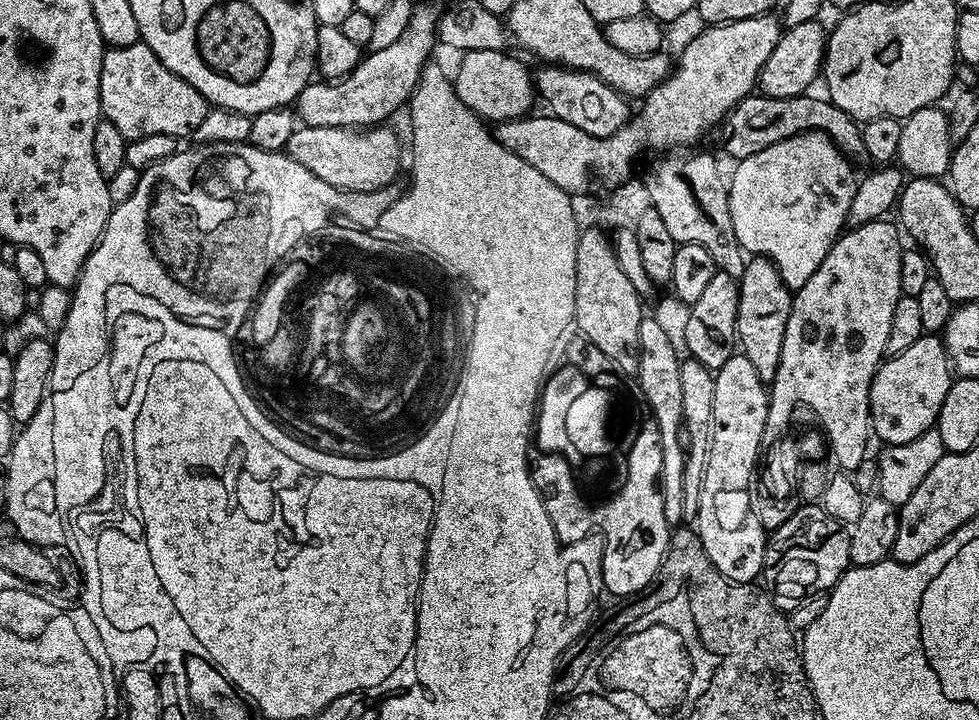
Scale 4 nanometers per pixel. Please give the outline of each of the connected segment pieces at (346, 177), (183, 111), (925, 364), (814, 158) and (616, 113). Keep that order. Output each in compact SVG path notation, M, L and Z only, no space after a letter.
M300 126L290 134L286 151L290 158L294 158L294 162L306 166L310 174L322 178L322 182L330 182L330 186L343 188L346 192L378 192L387 189L391 185L388 183L400 172L400 140L388 126L372 126L367 130Z
M143 42L134 46L108 48L102 58L100 75L100 111L103 119L114 122L127 140L150 134L191 137L202 126L210 105L190 82L178 78Z
M922 335L914 346L906 346L906 350L889 355L874 374L870 386L868 415L875 439L877 436L884 446L901 444L933 428L953 379L954 369L939 335Z
M800 132L782 142L774 142L774 146L766 146L766 150L758 150L758 154L750 154L750 158L739 161L735 167L732 176L730 172L728 201L734 234L738 234L740 247L752 256L765 256L772 260L788 289L806 286L806 282L810 282L810 274L822 266L826 254L830 254L832 243L848 224L848 211L858 179L857 173L852 173L853 165L827 132Z
M541 65L540 69L535 69L533 73L533 83L537 95L542 96L548 104L549 113L572 126L577 126L580 130L590 134L592 137L609 137L614 134L624 124L628 123L632 110L629 110L629 101L620 92L606 85L601 79L591 72L578 71L576 69L565 68L563 65Z

